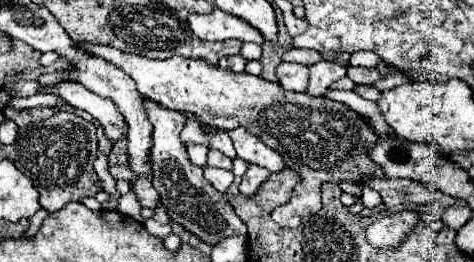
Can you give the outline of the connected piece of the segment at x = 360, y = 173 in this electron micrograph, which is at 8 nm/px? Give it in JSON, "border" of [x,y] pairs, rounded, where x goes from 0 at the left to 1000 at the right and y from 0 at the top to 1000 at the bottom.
{"border":[[[158,168],[158,176],[192,214],[234,237],[238,252],[247,252],[251,267],[272,282],[285,305],[293,351],[310,382],[331,389],[335,405],[357,412],[357,420],[403,427],[416,450],[424,450],[424,466],[437,481],[454,481],[454,489],[470,489],[470,496],[492,496],[492,489],[513,481],[525,504],[534,504],[542,527],[551,527],[568,565],[589,580],[597,595],[601,626],[614,649],[627,649],[635,672],[631,702],[618,725],[614,763],[572,809],[572,832],[597,870],[627,870],[639,832],[673,809],[669,740],[673,740],[673,718],[681,695],[719,695],[719,687],[762,695],[762,687],[812,672],[808,649],[778,603],[778,565],[787,565],[791,534],[795,534],[791,504],[753,427],[724,405],[719,389],[703,389],[694,374],[656,374],[643,351],[639,359],[610,351],[610,344],[593,336],[584,313],[563,313],[551,290],[534,290],[521,275],[500,282],[487,267],[470,267],[462,252],[437,244],[432,229],[407,229],[407,221],[386,221],[386,214],[365,214],[352,229],[319,229],[306,214],[255,198],[234,176],[209,176],[209,168]]]}

